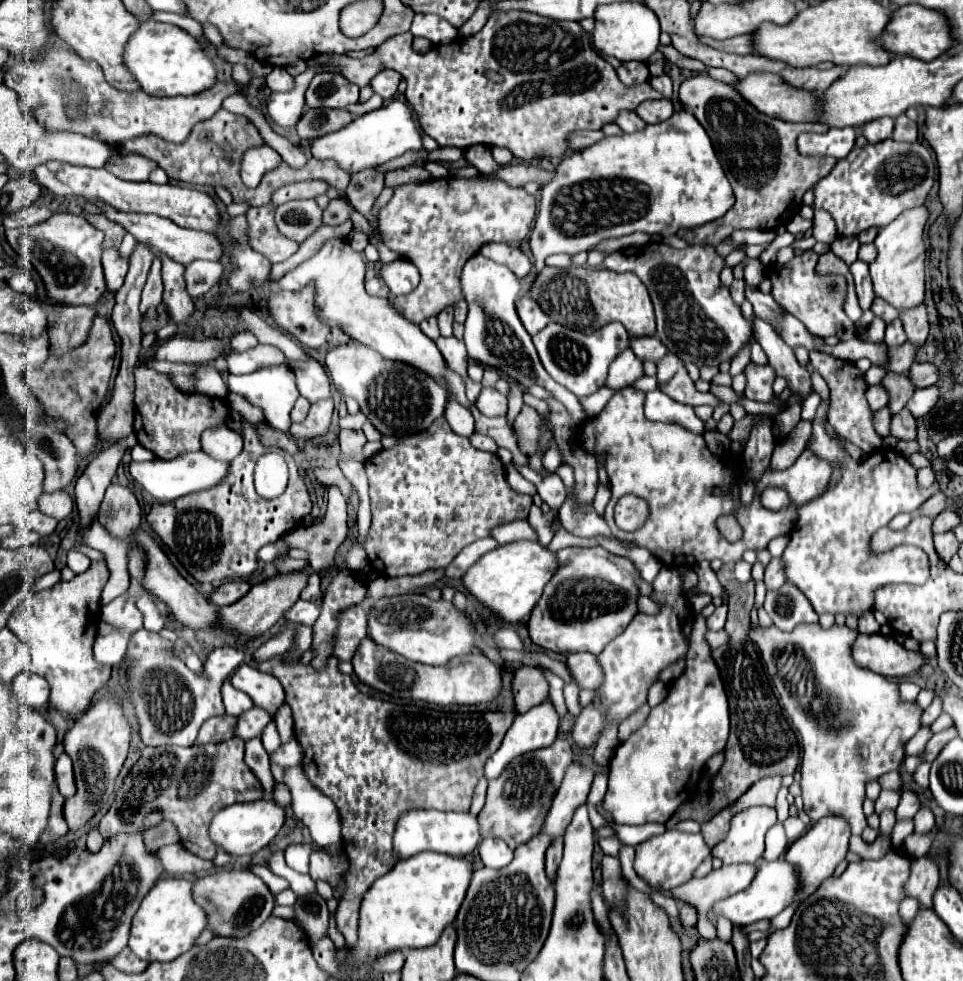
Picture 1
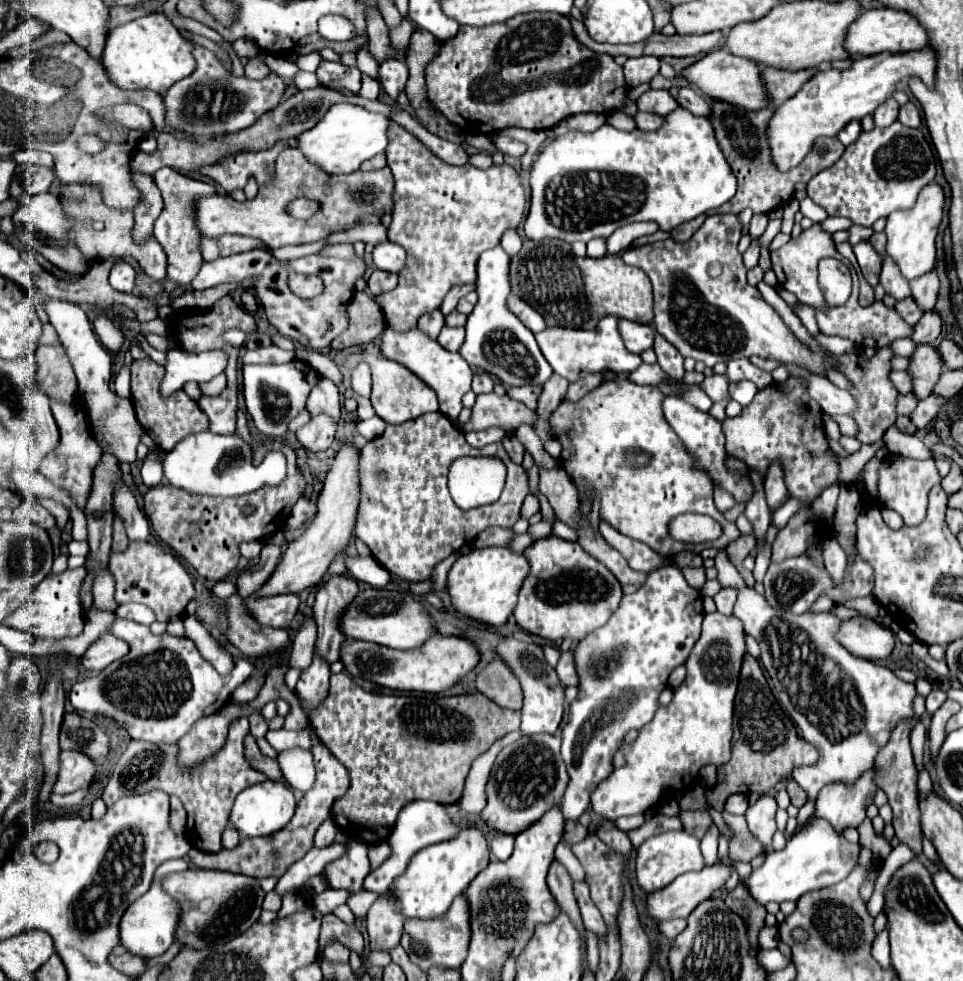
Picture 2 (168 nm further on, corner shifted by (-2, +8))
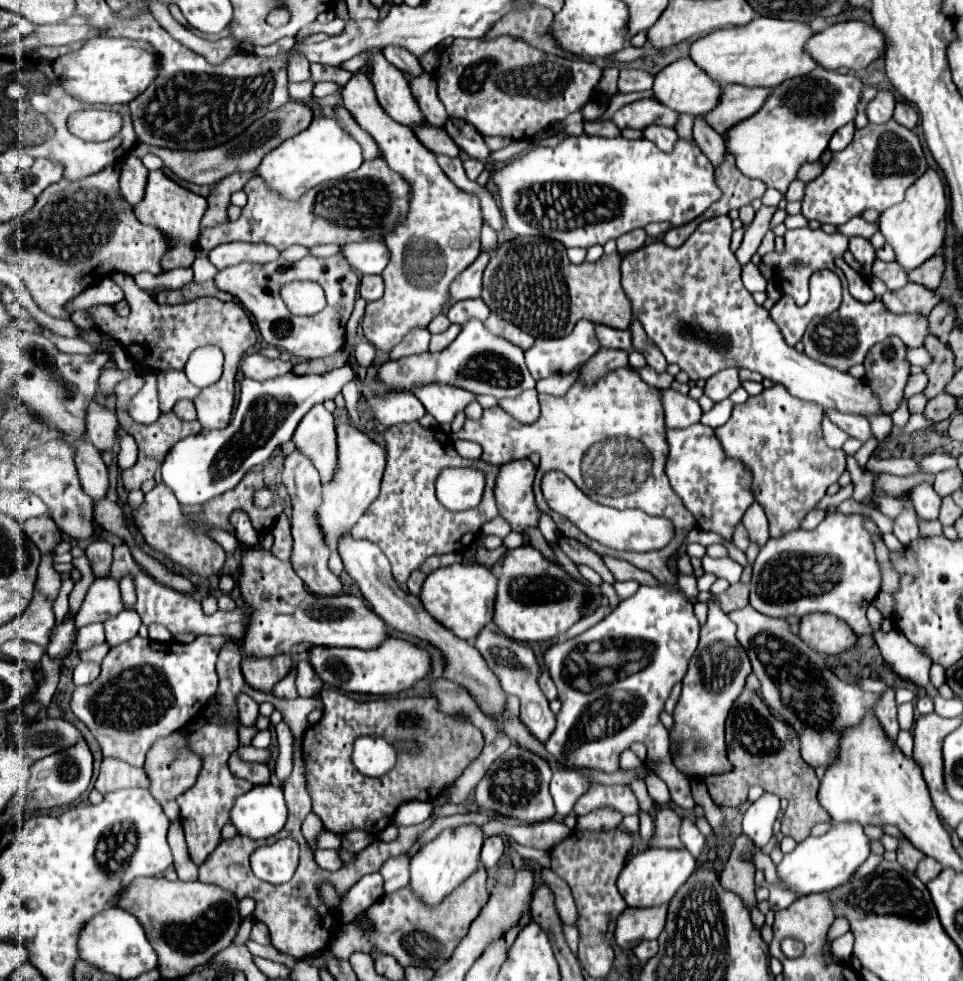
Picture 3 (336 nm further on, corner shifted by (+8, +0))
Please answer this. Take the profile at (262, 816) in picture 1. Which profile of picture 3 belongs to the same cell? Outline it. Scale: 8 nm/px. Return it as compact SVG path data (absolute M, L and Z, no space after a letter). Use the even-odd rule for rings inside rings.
M254 785L236 799L230 811L230 823L238 835L250 839L266 839L282 831L286 823L286 803L280 787Z

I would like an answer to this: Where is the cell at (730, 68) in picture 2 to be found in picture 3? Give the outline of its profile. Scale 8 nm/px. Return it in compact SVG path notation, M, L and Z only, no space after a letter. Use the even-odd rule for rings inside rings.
M690 57L680 59L668 67L664 67L654 77L654 97L664 103L666 107L674 109L676 113L688 113L688 115L704 115L718 107L722 97L724 85L716 79L712 79L704 69L700 69Z

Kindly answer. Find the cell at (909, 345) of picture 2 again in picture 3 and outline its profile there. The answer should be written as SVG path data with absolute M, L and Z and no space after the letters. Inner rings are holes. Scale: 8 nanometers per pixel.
M918 347L918 349L908 349L908 363L910 365L926 365L926 361L928 361L930 357L928 357L928 351L924 349L924 347Z

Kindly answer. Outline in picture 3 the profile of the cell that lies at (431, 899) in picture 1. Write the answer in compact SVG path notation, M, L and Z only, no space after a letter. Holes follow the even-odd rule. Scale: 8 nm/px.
M464 825L442 831L436 839L426 843L410 859L410 889L428 907L436 907L452 893L460 883L480 869L480 849L484 835L476 825Z

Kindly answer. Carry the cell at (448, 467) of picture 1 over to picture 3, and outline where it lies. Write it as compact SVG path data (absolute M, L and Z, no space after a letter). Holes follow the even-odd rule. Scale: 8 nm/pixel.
M416 421L414 423L400 423L400 425L394 425L394 427L386 429L384 431L384 441L386 441L386 447L384 447L386 449L386 469L384 469L384 479L382 479L382 491L380 491L378 499L368 507L368 511L360 517L360 521L354 525L352 537L354 539L368 539L368 541L376 543L384 551L384 555L388 557L396 583L404 585L408 581L410 573L416 571L430 555L452 553L452 551L460 553L464 549L470 549L470 545L478 539L478 535L482 531L482 525L498 517L498 507L496 507L496 499L494 499L494 485L496 485L496 477L498 477L500 467L490 465L488 461L482 461L482 465L478 465L472 459L460 457L458 451L454 449L450 437L442 429L422 427ZM468 465L488 469L486 497L484 497L482 505L478 505L476 509L472 509L468 513L452 513L438 503L438 499L434 495L434 481L436 481L440 469L444 469L444 467L468 467Z

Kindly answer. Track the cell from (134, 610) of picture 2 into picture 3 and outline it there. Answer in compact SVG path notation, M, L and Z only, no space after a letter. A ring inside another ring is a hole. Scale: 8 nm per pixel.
M124 609L120 611L116 617L104 621L104 629L106 629L106 641L112 645L118 645L120 641L128 641L132 637L138 635L138 629L140 629L142 621L140 617L130 611L130 609Z

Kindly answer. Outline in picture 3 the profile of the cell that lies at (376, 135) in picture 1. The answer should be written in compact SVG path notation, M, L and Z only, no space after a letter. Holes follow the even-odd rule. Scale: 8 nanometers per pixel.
M318 113L308 129L304 129L296 137L286 139L274 151L270 151L262 159L256 173L264 181L268 181L268 185L272 185L272 189L276 189L278 193L284 193L284 197L296 199L304 191L308 191L324 181L338 179L338 177L344 177L352 171L356 171L360 165L362 165L360 143L348 131L342 129L342 125L338 123L336 117L326 117L326 115Z

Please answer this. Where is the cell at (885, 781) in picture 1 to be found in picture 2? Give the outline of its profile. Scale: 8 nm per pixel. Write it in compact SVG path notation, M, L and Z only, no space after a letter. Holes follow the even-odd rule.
M898 725L894 733L890 735L890 741L880 749L876 757L876 781L878 787L888 795L890 807L894 811L894 831L896 837L908 845L916 855L922 853L922 831L920 831L920 811L918 811L918 799L916 799L916 765L912 759L912 749L910 749L910 729L912 725Z

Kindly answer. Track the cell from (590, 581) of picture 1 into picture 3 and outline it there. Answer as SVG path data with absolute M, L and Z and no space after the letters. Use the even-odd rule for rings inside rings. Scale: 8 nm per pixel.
M532 545L506 551L506 555L492 565L492 571L496 571L498 577L494 623L506 637L516 641L550 641L566 633L582 619L582 611L590 601L590 591L582 581L574 579L560 563L544 557Z

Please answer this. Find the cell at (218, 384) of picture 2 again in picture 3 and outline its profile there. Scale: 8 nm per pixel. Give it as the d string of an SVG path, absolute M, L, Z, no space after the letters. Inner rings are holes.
M164 371L158 373L158 395L160 395L160 411L168 413L176 401L180 399L196 399L200 395L200 389L194 387L184 371Z

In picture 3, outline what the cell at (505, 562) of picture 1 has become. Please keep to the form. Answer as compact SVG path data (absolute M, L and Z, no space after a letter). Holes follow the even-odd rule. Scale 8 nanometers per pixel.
M456 563L440 567L428 575L420 591L420 601L424 603L428 613L432 613L432 617L438 617L438 621L444 627L448 627L458 637L472 641L486 627L486 623L494 619L496 589L498 589L498 579L490 567L478 563L474 565Z

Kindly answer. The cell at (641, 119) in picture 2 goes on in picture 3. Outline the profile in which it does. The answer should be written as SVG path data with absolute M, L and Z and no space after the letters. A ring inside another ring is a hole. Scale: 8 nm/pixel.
M648 125L646 129L642 129L642 133L644 133L646 139L656 143L664 151L672 149L672 145L674 145L674 141L678 137L672 127L662 127L662 125Z

